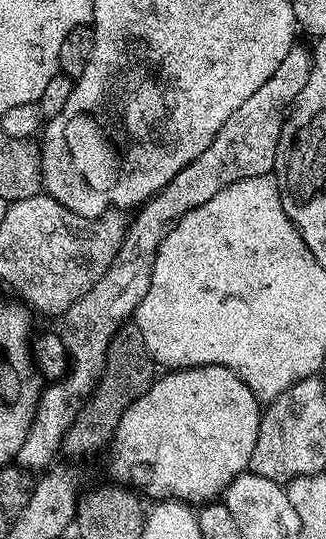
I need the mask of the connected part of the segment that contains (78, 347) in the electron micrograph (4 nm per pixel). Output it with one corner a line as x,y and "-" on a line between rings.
302,47
291,49
281,67
277,67
277,71
273,71
273,75
269,75
269,79
265,79
265,83
261,83
261,87
257,87
257,91
253,91
253,95
249,95
233,115
229,115
229,119
225,119
221,131
213,143
209,143
207,150
195,161
190,161
155,196
138,206
136,217
130,218
127,234
109,271
105,271
105,275
101,275
101,279
97,279
97,283
93,283
93,287
89,287
89,291
85,291
85,295
81,295
81,299
77,299
77,303
62,315
61,334
70,357
70,368
63,378
50,382
40,392
29,435
25,435
25,443
21,443
17,458
22,469
46,470
54,462
51,460
60,456
69,427
107,370
107,352
113,335
134,318
136,307
141,299
145,299
145,291
149,291
153,263
165,235
169,235
169,231
173,231
189,211
201,207
201,203
209,203
217,191
250,177
268,176
274,170
283,125
295,104
295,97
301,87
305,87
305,79
309,79
310,70
310,52

